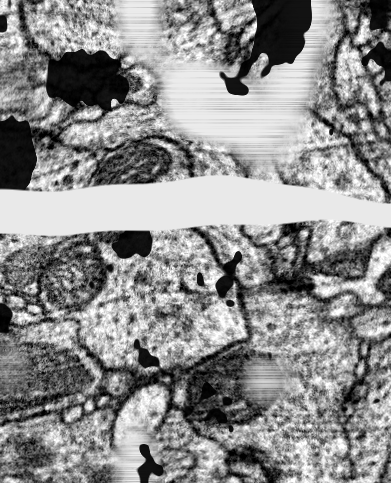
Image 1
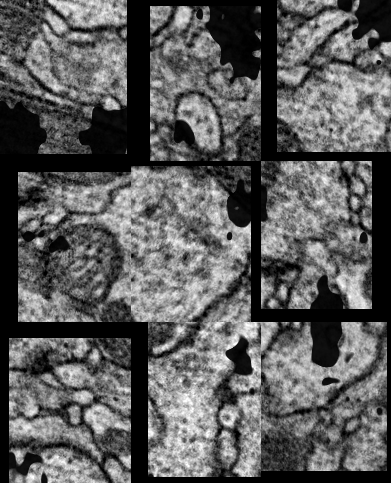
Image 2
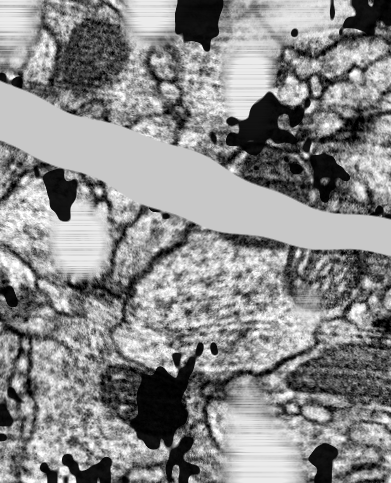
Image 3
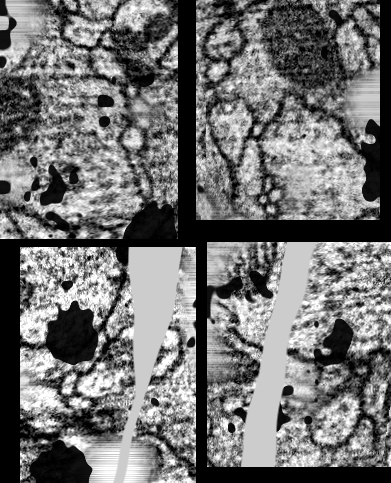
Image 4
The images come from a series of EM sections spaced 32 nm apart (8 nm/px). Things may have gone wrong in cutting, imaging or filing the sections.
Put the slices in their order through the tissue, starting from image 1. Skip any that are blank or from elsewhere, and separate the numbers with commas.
1, 2, 3, 4

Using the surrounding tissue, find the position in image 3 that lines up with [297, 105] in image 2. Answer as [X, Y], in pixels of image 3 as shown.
[127, 449]

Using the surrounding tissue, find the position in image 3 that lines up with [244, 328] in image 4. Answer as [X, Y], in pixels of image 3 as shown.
[309, 339]

